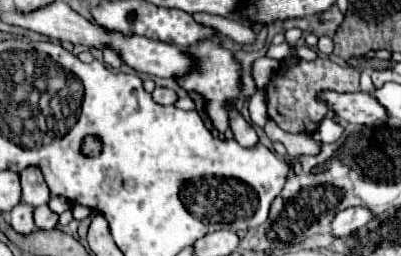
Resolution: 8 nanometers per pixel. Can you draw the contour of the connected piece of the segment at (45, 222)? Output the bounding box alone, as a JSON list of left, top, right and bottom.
[35,204,59,230]

